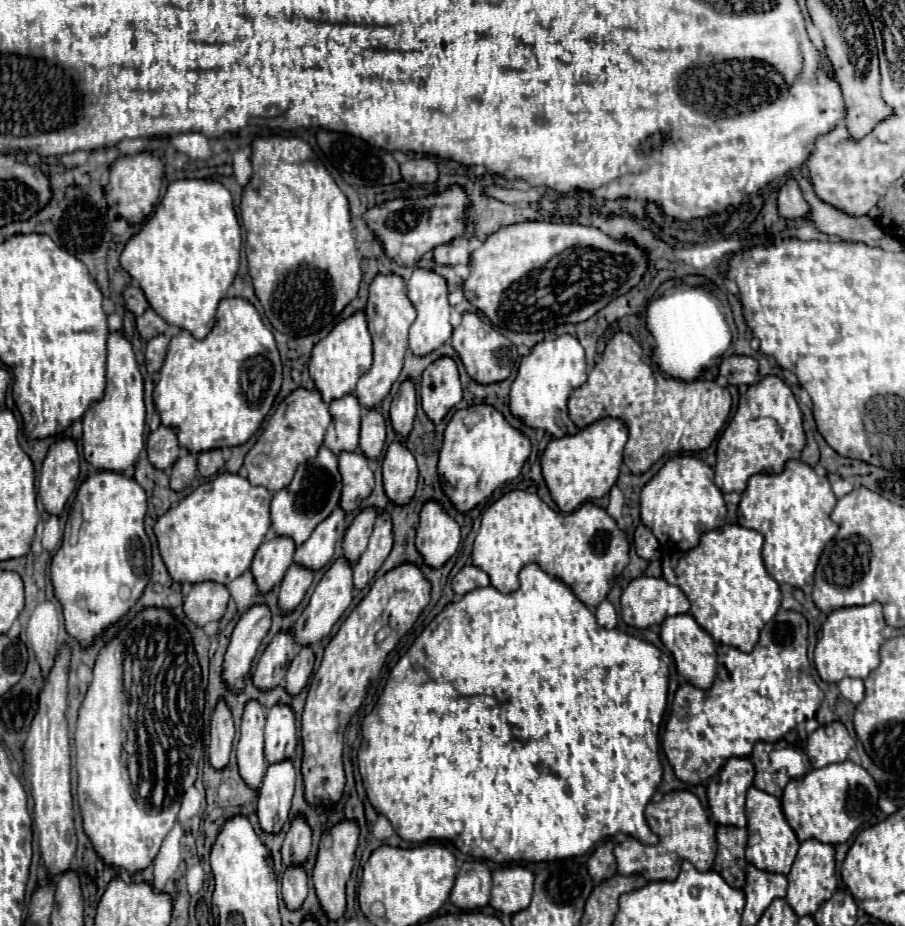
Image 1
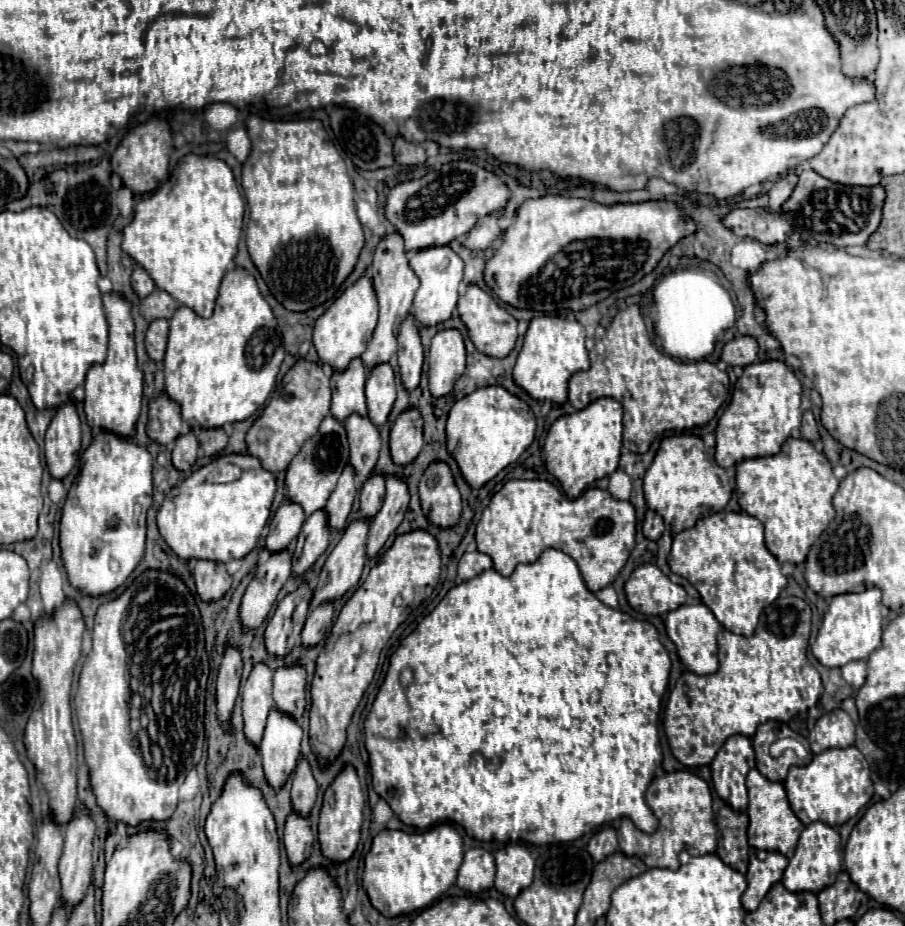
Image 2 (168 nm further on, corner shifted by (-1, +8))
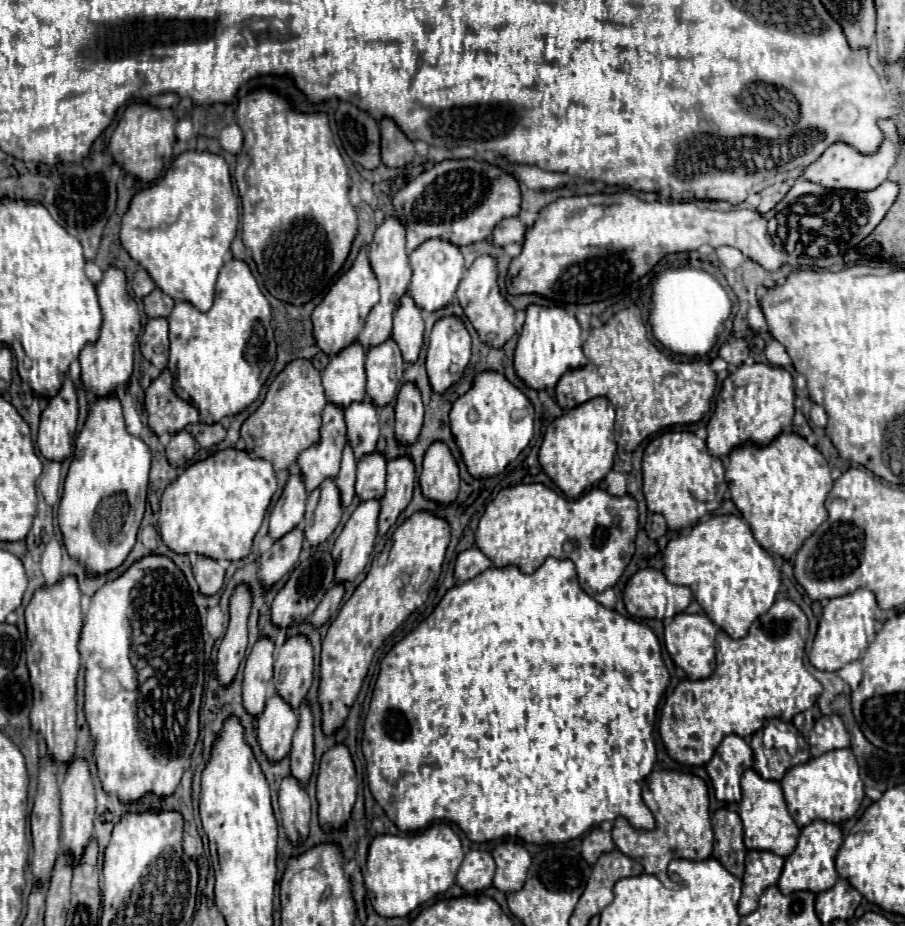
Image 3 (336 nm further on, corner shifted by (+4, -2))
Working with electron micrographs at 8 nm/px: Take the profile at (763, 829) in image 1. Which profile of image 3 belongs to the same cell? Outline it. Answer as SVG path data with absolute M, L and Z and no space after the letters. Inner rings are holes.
M747 770L741 778L741 790L743 790L743 800L739 802L739 816L743 820L745 848L767 850L783 858L791 856L799 838L799 828L785 806L781 784L773 780L763 780L755 770Z

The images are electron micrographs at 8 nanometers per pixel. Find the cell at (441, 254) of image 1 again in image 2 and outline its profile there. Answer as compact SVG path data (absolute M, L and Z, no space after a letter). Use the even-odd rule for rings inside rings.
M490 214L490 216L476 222L476 226L466 236L464 246L472 248L472 250L486 250L496 240L500 240L502 234L504 234L504 228L498 224L498 218L494 214Z

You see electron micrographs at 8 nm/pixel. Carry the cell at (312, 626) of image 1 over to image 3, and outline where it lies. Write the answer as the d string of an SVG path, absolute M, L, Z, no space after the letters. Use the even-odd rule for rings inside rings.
M367 500L357 506L351 514L343 532L335 540L331 550L335 566L335 582L345 584L355 580L357 574L369 562L373 552L373 544L377 538L377 516L379 516L379 500Z

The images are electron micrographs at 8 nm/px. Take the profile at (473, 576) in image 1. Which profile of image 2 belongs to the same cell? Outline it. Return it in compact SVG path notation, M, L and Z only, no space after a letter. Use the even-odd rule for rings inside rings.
M478 550L464 552L464 556L458 562L458 578L470 580L488 568L492 568L492 558L488 554L478 552Z

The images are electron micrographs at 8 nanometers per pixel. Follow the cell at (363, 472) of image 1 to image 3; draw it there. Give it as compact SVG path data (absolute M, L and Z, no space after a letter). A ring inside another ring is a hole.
M367 400L361 404L351 404L351 408L345 410L345 424L347 440L353 448L355 458L361 460L363 456L373 454L379 440L377 408Z

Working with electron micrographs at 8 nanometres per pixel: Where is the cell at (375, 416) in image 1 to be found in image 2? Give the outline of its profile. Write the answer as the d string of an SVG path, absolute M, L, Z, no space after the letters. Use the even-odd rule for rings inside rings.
M390 362L374 366L366 380L368 416L376 426L384 424L396 400L396 374Z

